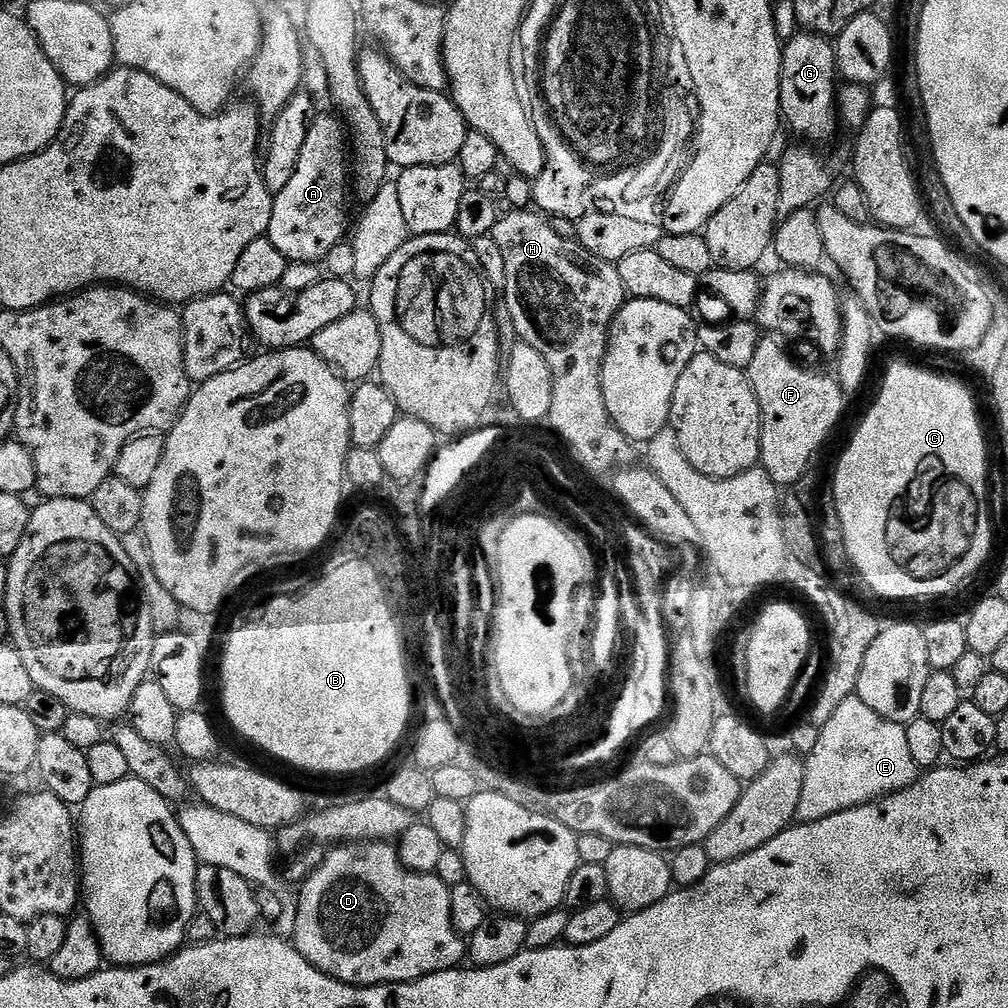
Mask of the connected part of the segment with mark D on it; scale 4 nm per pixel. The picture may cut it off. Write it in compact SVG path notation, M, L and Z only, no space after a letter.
M349 842L343 846L337 846L329 852L328 857L313 870L303 884L299 885L300 904L295 905L296 925L292 940L302 956L322 974L337 980L342 984L348 984L354 988L376 988L379 984L409 984L415 980L426 978L430 974L449 972L451 968L461 967L466 960L466 940L459 932L454 930L454 922L450 918L450 894L448 888L434 874L421 874L409 872L400 864L400 853L388 842Z

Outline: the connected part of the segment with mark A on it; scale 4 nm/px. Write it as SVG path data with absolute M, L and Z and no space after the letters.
M313 115L308 126L298 166L282 191L275 193L266 238L282 250L290 262L320 264L340 244L348 228L350 200L350 156L346 129L339 115Z

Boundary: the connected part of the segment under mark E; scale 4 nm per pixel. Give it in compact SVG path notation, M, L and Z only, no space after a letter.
M854 694L850 698L846 698L846 702L842 702L842 706L838 706L838 710L834 710L830 722L819 725L820 733L818 734L818 742L814 745L814 750L804 760L804 781L802 782L802 798L798 798L798 810L796 811L796 820L801 824L809 824L810 822L818 822L822 818L830 818L832 814L845 812L851 808L857 808L863 804L870 804L873 800L883 800L885 796L892 795L893 792L901 792L903 788L909 788L913 782L918 779L918 769L914 758L910 758L910 749L906 742L906 727L903 724L894 724L874 714L874 710L870 710L870 706L866 706Z

